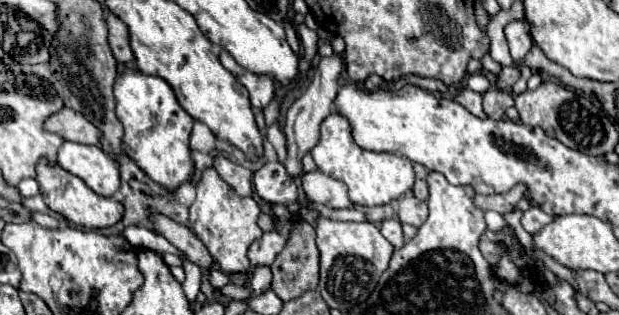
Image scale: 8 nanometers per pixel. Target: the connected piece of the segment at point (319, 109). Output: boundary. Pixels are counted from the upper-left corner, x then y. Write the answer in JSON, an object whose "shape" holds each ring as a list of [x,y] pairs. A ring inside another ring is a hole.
{"shape":[[[332,55],[332,57],[324,57],[318,65],[318,69],[314,71],[314,77],[306,89],[306,93],[294,101],[294,105],[288,109],[288,115],[286,115],[286,127],[284,127],[284,133],[286,133],[286,141],[288,141],[288,159],[284,161],[286,165],[286,171],[296,177],[302,173],[302,155],[308,153],[316,143],[318,143],[318,137],[320,137],[320,123],[332,113],[332,105],[334,105],[334,99],[338,95],[338,77],[340,77],[340,71],[342,71],[342,59],[338,55]]]}

